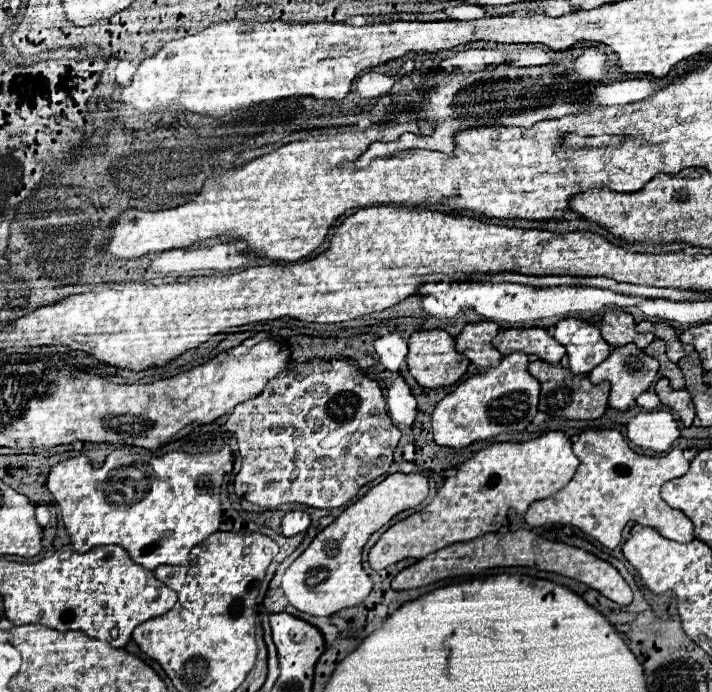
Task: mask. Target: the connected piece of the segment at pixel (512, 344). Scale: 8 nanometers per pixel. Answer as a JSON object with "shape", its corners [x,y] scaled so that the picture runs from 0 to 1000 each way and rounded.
{"shape":[[[758,471],[711,474],[694,488],[691,500],[708,514],[713,514],[719,509],[736,509],[742,514],[753,514],[772,526],[784,526],[789,520],[789,514],[795,512],[792,500],[784,497],[770,483],[770,477],[758,474]]]}

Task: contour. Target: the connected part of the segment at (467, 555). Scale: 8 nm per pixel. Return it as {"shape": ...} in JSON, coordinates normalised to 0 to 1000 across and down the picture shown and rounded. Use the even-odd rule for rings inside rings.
{"shape":[[[730,763],[725,769],[711,769],[711,772],[680,772],[669,780],[657,780],[657,783],[646,783],[646,786],[632,786],[629,792],[621,792],[587,812],[581,812],[579,818],[567,821],[553,838],[551,838],[551,850],[553,853],[576,853],[576,850],[593,850],[601,847],[607,841],[624,838],[624,835],[638,835],[638,832],[649,832],[649,829],[671,829],[683,821],[697,821],[697,818],[750,818],[758,824],[770,824],[770,827],[781,827],[806,838],[820,841],[823,847],[840,853],[846,861],[879,876],[888,870],[888,853],[885,847],[876,841],[876,835],[871,832],[871,827],[843,809],[840,803],[815,795],[809,789],[798,789],[789,783],[772,783],[761,775],[753,775],[750,766],[742,763]]]}

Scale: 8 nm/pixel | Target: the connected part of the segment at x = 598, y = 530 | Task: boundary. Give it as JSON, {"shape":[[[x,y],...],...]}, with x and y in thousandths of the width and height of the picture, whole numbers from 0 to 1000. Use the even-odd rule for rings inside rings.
{"shape":[[[820,621],[806,639],[806,656],[815,665],[806,691],[778,717],[744,728],[736,749],[747,763],[781,754],[803,757],[857,795],[871,786],[874,766],[882,754],[916,760],[933,777],[949,783],[975,780],[972,751],[927,720],[927,702],[933,697],[966,682],[966,665],[958,659],[958,647],[949,645],[927,659],[904,659],[882,647],[868,621]]]}

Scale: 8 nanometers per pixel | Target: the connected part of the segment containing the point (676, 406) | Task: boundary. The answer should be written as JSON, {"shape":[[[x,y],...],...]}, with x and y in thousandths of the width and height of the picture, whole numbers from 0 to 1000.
{"shape":[[[927,546],[921,555],[921,569],[927,575],[927,581],[938,590],[944,590],[961,616],[969,616],[975,607],[975,584],[972,584],[972,572],[966,564],[947,564],[938,552],[938,546]]]}

